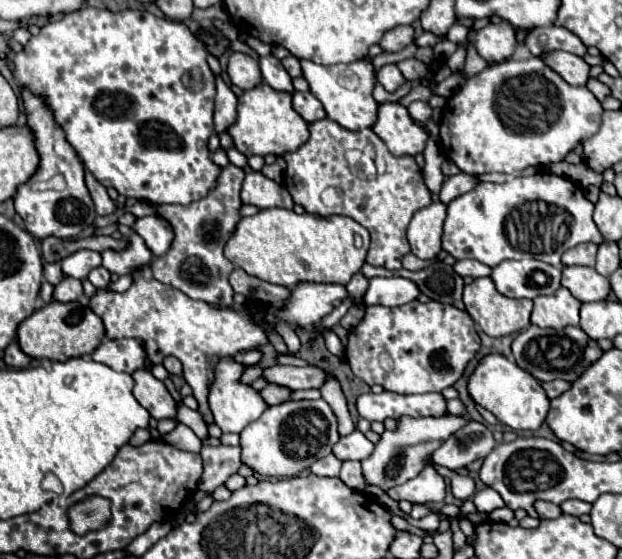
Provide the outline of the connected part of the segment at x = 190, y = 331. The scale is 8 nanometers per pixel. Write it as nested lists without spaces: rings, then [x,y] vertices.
[[[152,276],[136,278],[122,294],[98,290],[90,308],[102,318],[108,338],[142,338],[152,364],[162,364],[166,356],[176,356],[184,366],[184,378],[192,388],[192,396],[198,400],[198,412],[206,424],[214,422],[210,406],[206,404],[206,388],[210,388],[210,380],[214,380],[214,364],[218,364],[220,358],[234,356],[236,352],[268,344],[268,332],[264,330],[264,326],[268,326],[266,310],[254,310],[250,306],[218,308],[194,300]]]

